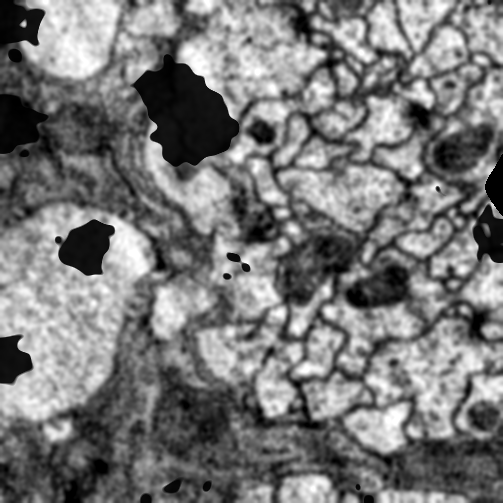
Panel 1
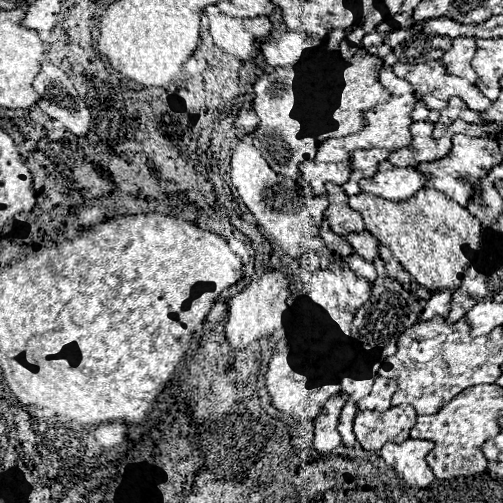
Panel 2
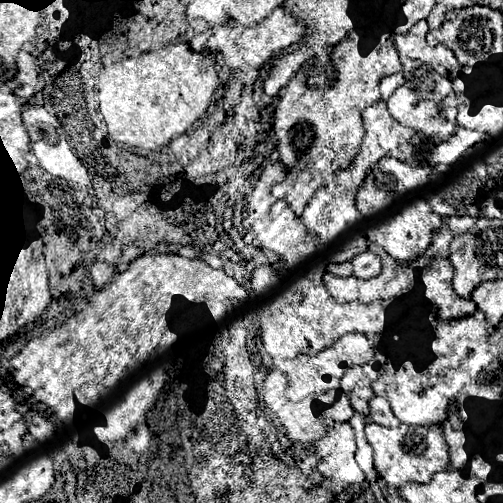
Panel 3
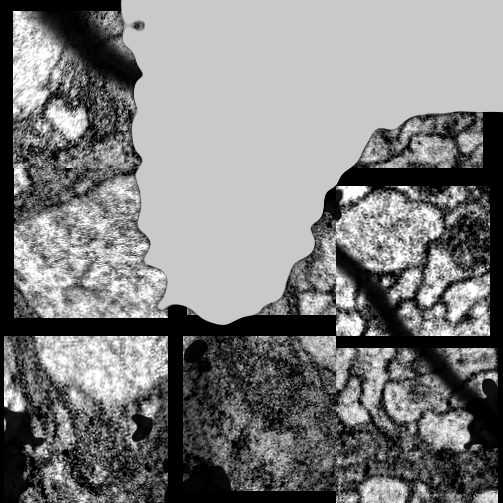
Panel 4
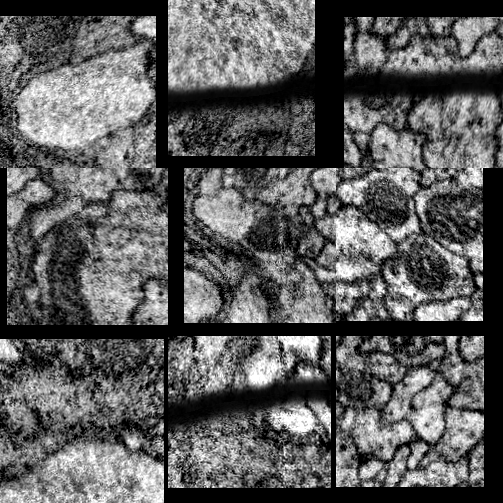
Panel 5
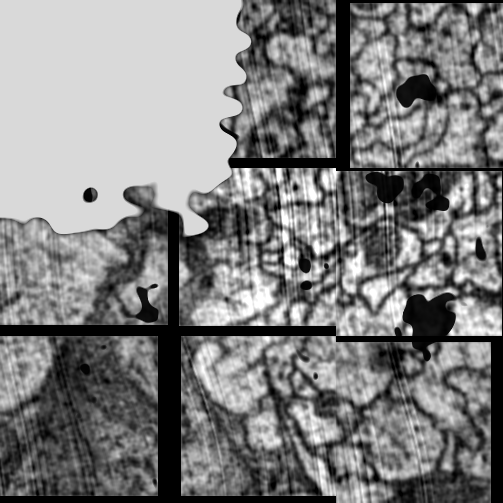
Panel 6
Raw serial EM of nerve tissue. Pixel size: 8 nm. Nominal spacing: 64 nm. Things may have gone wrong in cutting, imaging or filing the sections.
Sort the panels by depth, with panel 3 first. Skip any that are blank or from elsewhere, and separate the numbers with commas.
3, 6, 5, 4, 2, 1

